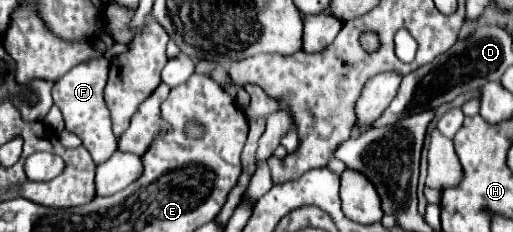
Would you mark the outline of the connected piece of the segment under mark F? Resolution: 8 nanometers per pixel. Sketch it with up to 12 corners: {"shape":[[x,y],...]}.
{"shape":[[68,71],[54,105],[96,163],[116,151],[108,71]]}

